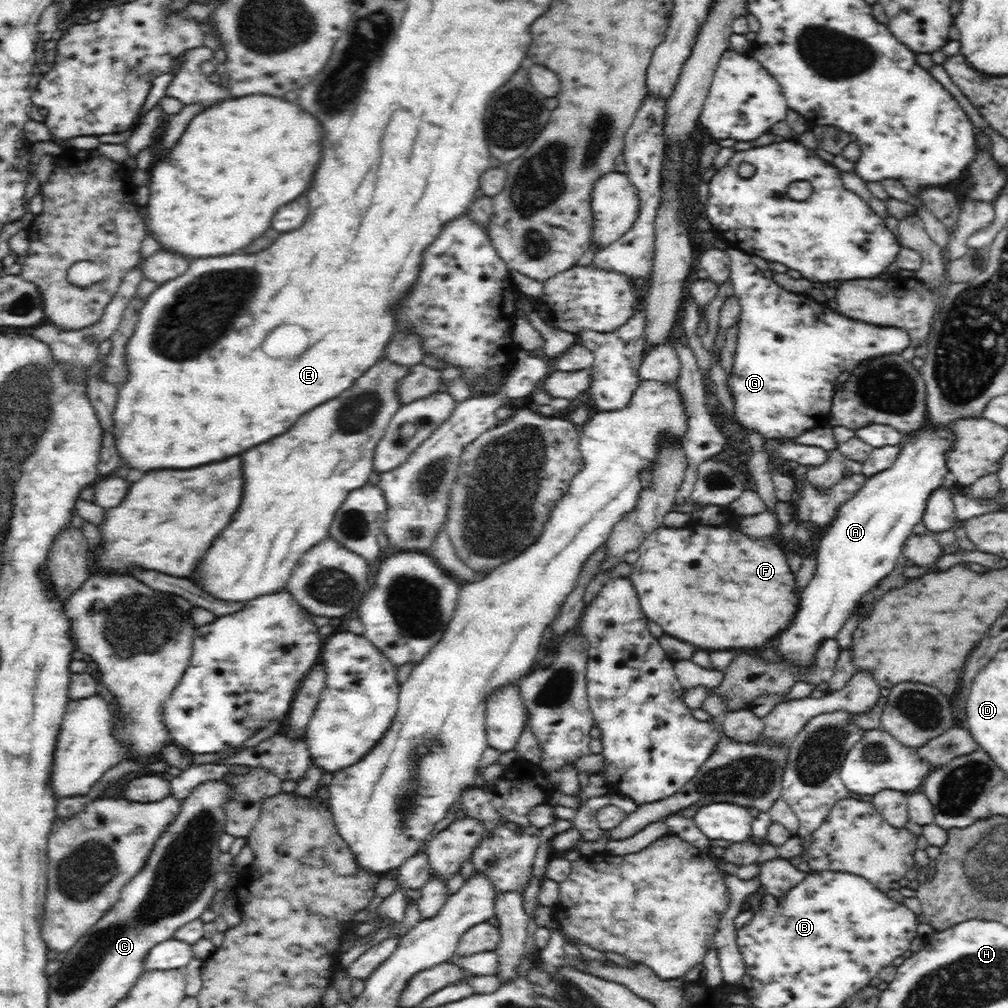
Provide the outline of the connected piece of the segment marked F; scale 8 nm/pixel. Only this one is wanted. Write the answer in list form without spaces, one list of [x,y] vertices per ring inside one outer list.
[[[724,507],[729,519],[723,525],[692,522],[680,528],[653,530],[636,549],[638,560],[629,578],[636,590],[645,617],[656,622],[665,635],[692,644],[704,651],[756,649],[778,636],[795,616],[800,594],[794,594],[794,576],[788,559],[774,535],[753,538],[742,533],[733,520],[736,516]]]

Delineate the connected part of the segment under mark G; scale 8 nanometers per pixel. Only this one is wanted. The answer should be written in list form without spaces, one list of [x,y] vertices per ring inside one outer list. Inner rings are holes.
[[[727,248],[731,258],[729,278],[741,306],[738,320],[736,351],[728,381],[724,384],[734,404],[736,422],[761,434],[764,438],[794,438],[804,430],[828,423],[834,384],[842,372],[852,373],[862,362],[886,354],[901,354],[909,347],[909,334],[896,327],[883,327],[854,320],[838,312],[832,304],[815,301],[808,294],[794,293],[778,285],[777,279],[764,277],[752,261],[751,255],[736,248]]]

